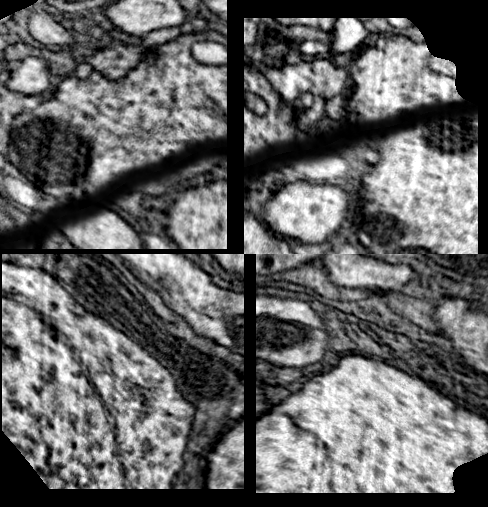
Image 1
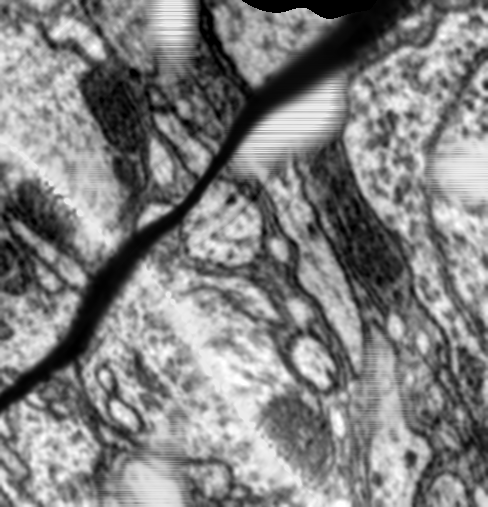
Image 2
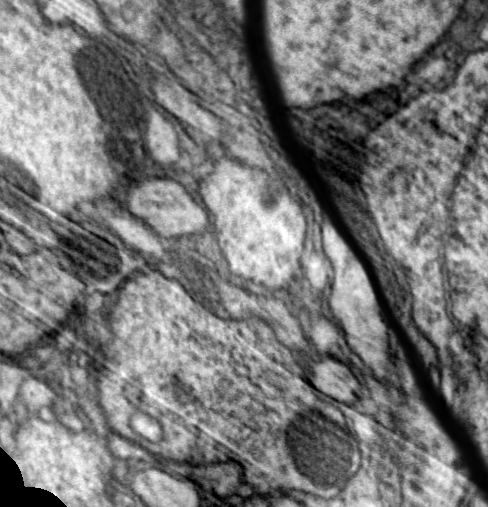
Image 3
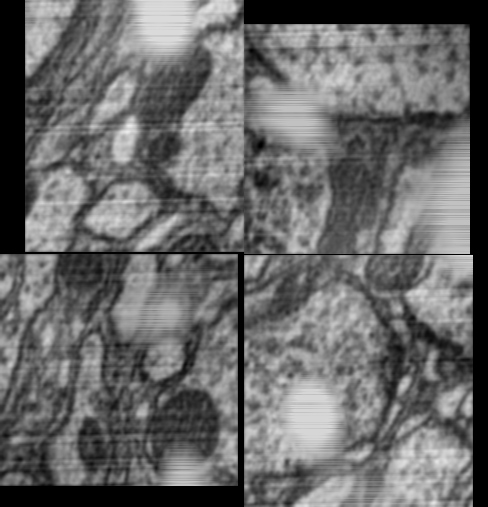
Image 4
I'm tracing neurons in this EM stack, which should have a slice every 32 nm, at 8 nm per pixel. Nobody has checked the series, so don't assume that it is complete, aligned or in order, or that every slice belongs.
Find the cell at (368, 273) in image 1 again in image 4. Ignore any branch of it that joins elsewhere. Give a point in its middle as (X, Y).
(118, 98)

